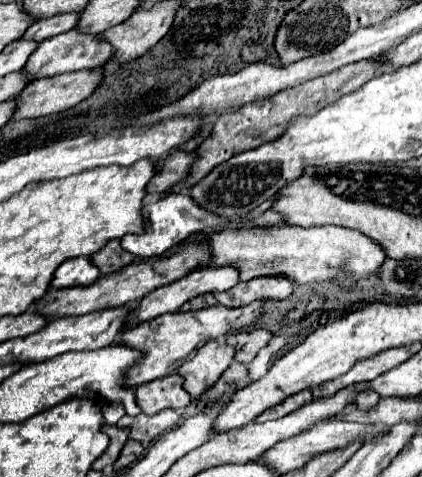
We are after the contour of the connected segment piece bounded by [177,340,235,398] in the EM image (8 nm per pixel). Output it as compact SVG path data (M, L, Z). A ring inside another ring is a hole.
M209 340L193 360L177 368L177 372L185 378L183 388L193 398L201 398L205 394L205 388L211 388L221 378L221 374L229 368L233 356L235 356L233 346Z

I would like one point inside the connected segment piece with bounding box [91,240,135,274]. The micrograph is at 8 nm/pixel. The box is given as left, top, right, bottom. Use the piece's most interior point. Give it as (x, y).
(111, 257)

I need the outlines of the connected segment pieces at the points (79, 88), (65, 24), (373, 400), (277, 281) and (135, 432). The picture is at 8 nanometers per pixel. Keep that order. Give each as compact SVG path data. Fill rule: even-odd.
M79 70L79 72L69 72L69 74L59 74L51 78L41 78L41 80L31 80L25 90L15 100L15 114L13 120L23 120L23 118L39 118L39 116L49 116L63 112L67 108L73 108L91 92L97 88L97 84L103 80L101 70Z
M67 12L67 14L57 14L57 16L51 16L51 18L37 20L27 28L27 32L21 36L21 40L41 42L45 38L51 38L51 36L57 36L57 34L71 30L77 24L77 20L79 20L77 12Z
M367 390L367 392L361 392L357 398L355 398L355 406L359 410L368 411L371 408L377 406L380 396L375 394L373 390Z
M259 276L249 282L237 284L237 292L231 292L229 296L223 293L214 293L214 296L227 308L239 308L247 306L253 300L271 300L271 298L287 298L293 292L293 280L287 276Z
M161 410L155 416L139 414L139 416L133 418L129 438L141 442L143 446L149 446L157 436L161 436L167 430L171 430L179 422L179 418L181 416L179 416L177 410Z

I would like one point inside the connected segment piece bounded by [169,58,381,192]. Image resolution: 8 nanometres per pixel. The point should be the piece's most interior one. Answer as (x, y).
(257, 123)

